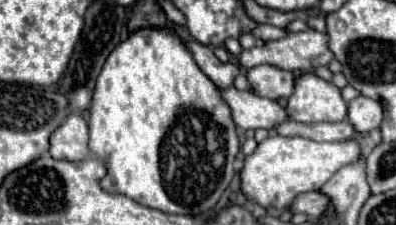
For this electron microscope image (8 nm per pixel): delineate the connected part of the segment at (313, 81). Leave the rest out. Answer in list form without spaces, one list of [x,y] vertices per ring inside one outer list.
[[[303,73],[295,79],[295,91],[289,97],[285,111],[289,119],[301,123],[335,123],[347,117],[347,103],[335,85],[313,73]]]

